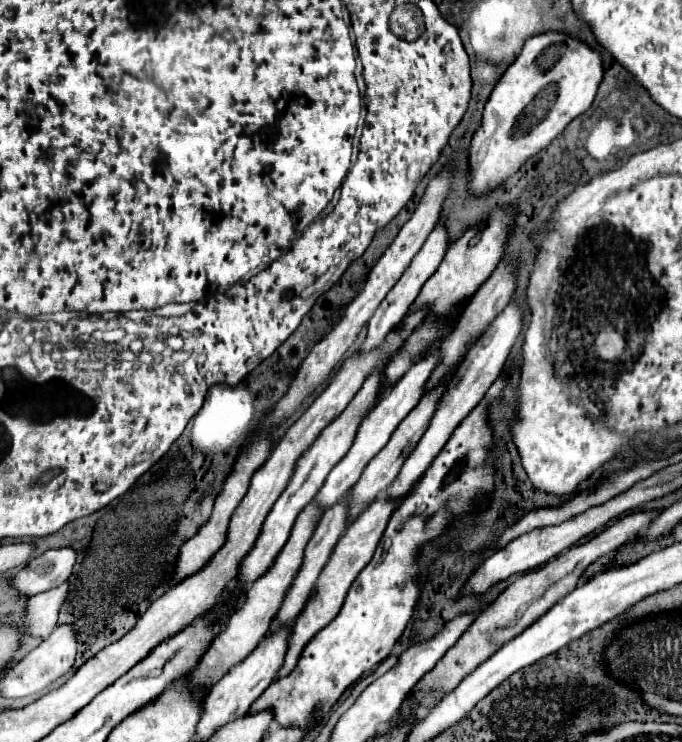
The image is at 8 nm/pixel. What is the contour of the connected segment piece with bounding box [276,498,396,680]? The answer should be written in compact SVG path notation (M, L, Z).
M378 498L372 506L368 506L348 528L346 532L342 534L342 538L338 540L338 544L334 546L332 550L332 556L328 560L328 564L322 568L318 580L316 580L316 586L314 586L314 592L310 594L304 610L300 612L300 616L296 618L294 626L292 626L292 636L288 640L288 652L286 652L286 660L280 668L280 676L278 678L284 678L288 676L294 668L296 668L296 662L302 654L302 648L316 636L316 632L320 632L320 628L328 626L328 622L332 622L342 604L344 604L344 596L348 594L348 588L352 584L352 580L358 576L358 572L364 568L364 564L368 564L368 560L374 556L374 550L376 550L376 544L388 524L388 516L394 512L396 504L388 504L388 500L384 498Z

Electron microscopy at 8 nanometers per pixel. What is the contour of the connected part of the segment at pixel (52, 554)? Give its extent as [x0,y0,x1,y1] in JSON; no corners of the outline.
[14,546,76,596]

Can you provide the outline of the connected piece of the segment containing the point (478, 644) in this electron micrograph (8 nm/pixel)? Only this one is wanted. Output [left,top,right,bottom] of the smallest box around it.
[410,512,654,710]

